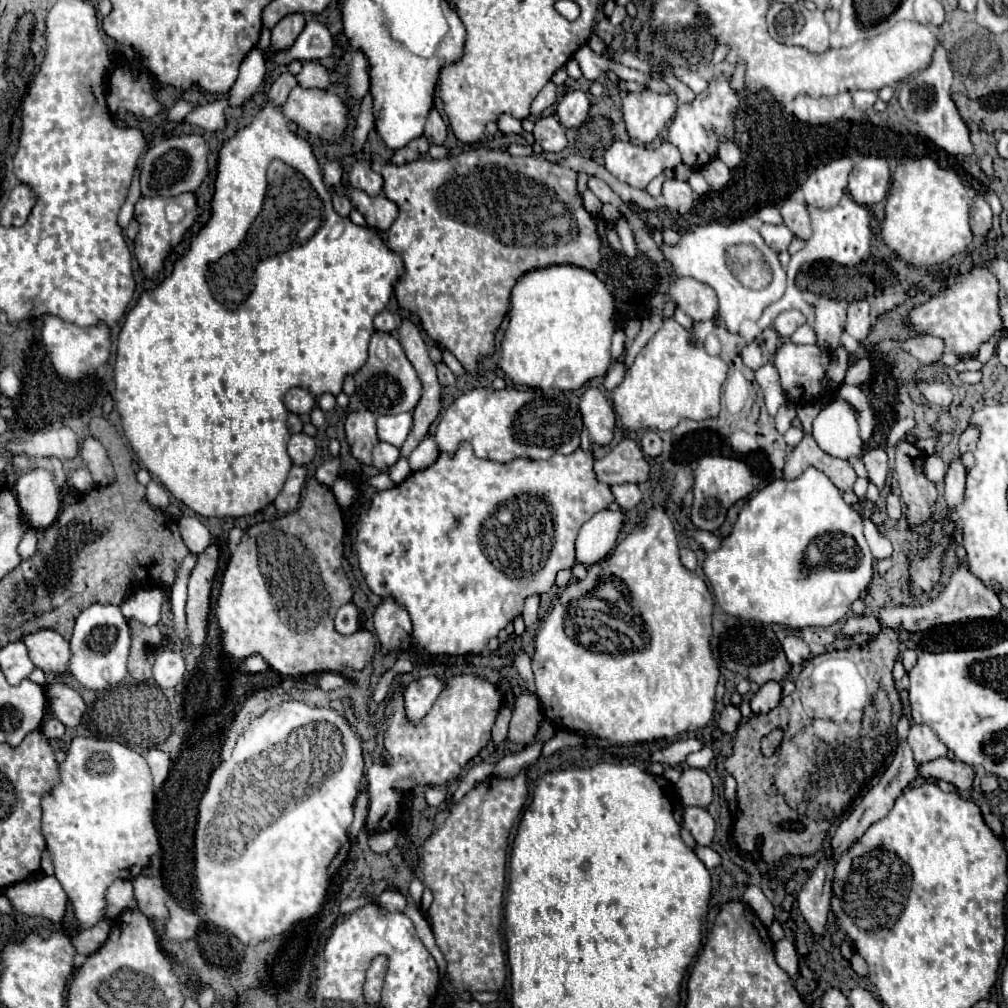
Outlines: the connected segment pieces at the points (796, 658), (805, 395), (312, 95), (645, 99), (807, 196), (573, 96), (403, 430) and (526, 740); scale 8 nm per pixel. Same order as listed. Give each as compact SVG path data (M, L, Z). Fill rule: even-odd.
M788 636L782 642L782 648L784 648L784 652L788 656L788 662L792 666L802 664L802 662L806 662L810 658L810 648L808 648L808 644L800 636Z
M786 342L778 348L772 364L778 370L782 392L790 402L794 402L794 404L812 402L814 398L820 396L820 392L826 386L826 370L830 366L830 352L818 344L798 346L794 342Z
M296 86L282 106L288 120L320 136L322 140L340 140L348 126L348 106L328 90L306 90Z
M630 92L622 98L624 122L630 138L642 146L652 144L678 108L676 96L656 92Z
M845 156L814 169L800 188L804 202L820 210L834 208L846 192L850 170L852 162Z
M566 92L556 104L556 116L564 128L578 128L590 110L590 100L584 92Z
M394 414L378 418L378 438L392 446L402 446L412 428L412 414Z
M524 690L514 704L514 712L512 712L512 720L510 720L510 732L508 732L508 740L520 746L530 746L536 742L538 730L540 730L540 720L542 720L542 712L540 712L540 702L538 696L530 694L528 690Z

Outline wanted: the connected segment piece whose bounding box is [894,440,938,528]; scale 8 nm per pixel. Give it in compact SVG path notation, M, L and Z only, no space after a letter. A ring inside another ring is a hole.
M906 440L896 446L894 470L902 490L902 500L908 508L910 528L926 522L926 518L932 514L932 504L938 496L934 484L922 472L924 458L926 454Z

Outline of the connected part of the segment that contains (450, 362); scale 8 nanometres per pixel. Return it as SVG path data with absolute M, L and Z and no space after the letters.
M440 348L442 350L442 356L444 356L444 364L456 374L456 376L466 376L466 370L464 370L464 366L450 354L450 352L446 352L444 348Z

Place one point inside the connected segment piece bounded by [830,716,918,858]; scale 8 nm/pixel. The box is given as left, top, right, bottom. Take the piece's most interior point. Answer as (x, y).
(878, 802)

